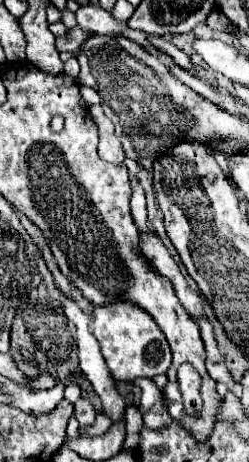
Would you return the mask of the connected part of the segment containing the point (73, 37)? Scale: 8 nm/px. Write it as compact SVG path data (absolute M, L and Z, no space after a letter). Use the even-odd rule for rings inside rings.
M76 26L68 30L64 37L56 37L55 47L58 52L76 52L84 44L89 35L92 35L92 33Z

